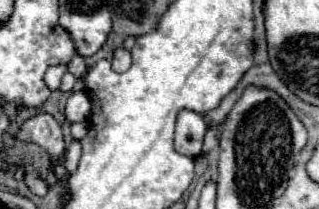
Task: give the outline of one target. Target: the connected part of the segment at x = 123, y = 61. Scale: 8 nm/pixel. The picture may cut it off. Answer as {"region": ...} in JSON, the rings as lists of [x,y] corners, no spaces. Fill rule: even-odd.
{"region":[[[123,46],[117,48],[115,54],[113,54],[113,60],[111,60],[111,62],[113,62],[113,70],[119,70],[119,72],[127,70],[127,68],[131,66],[131,52],[125,50]]]}

